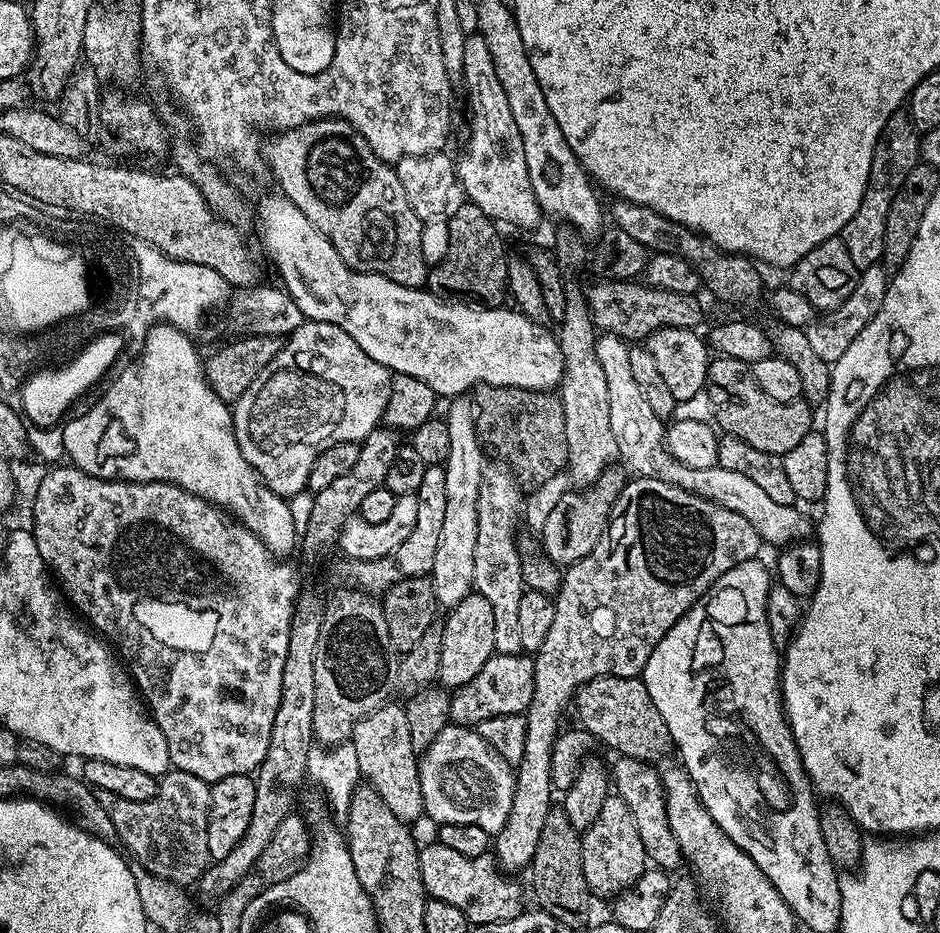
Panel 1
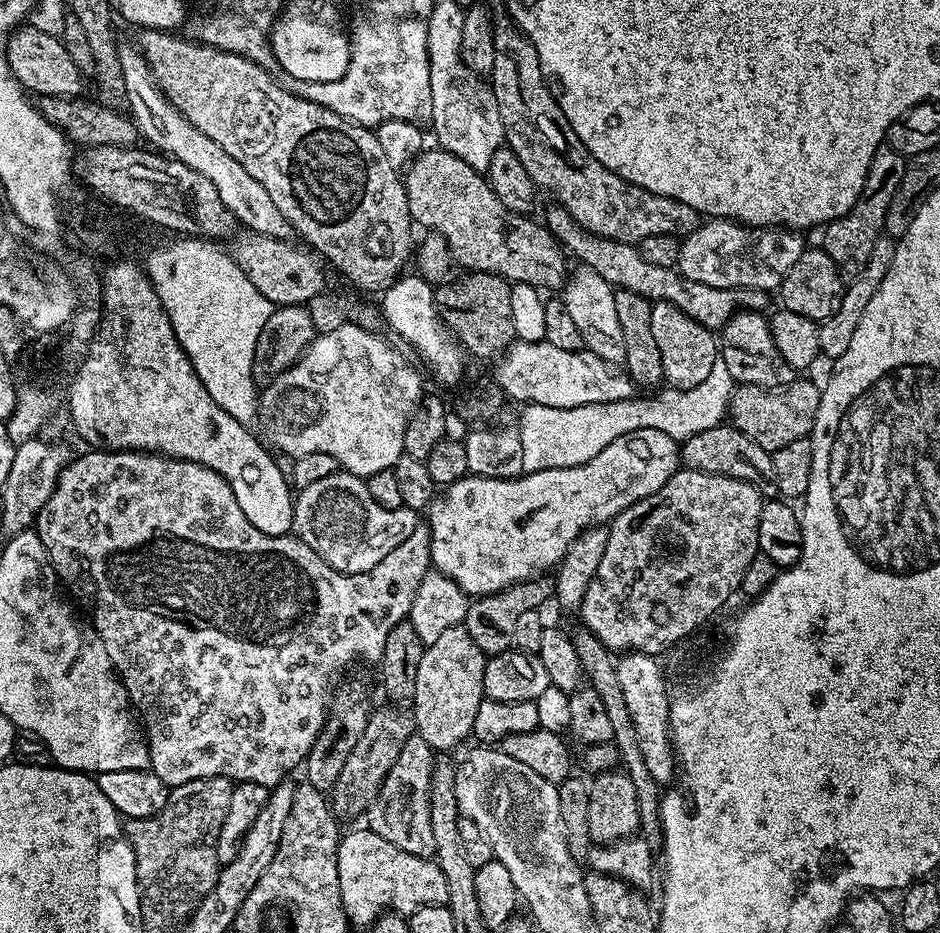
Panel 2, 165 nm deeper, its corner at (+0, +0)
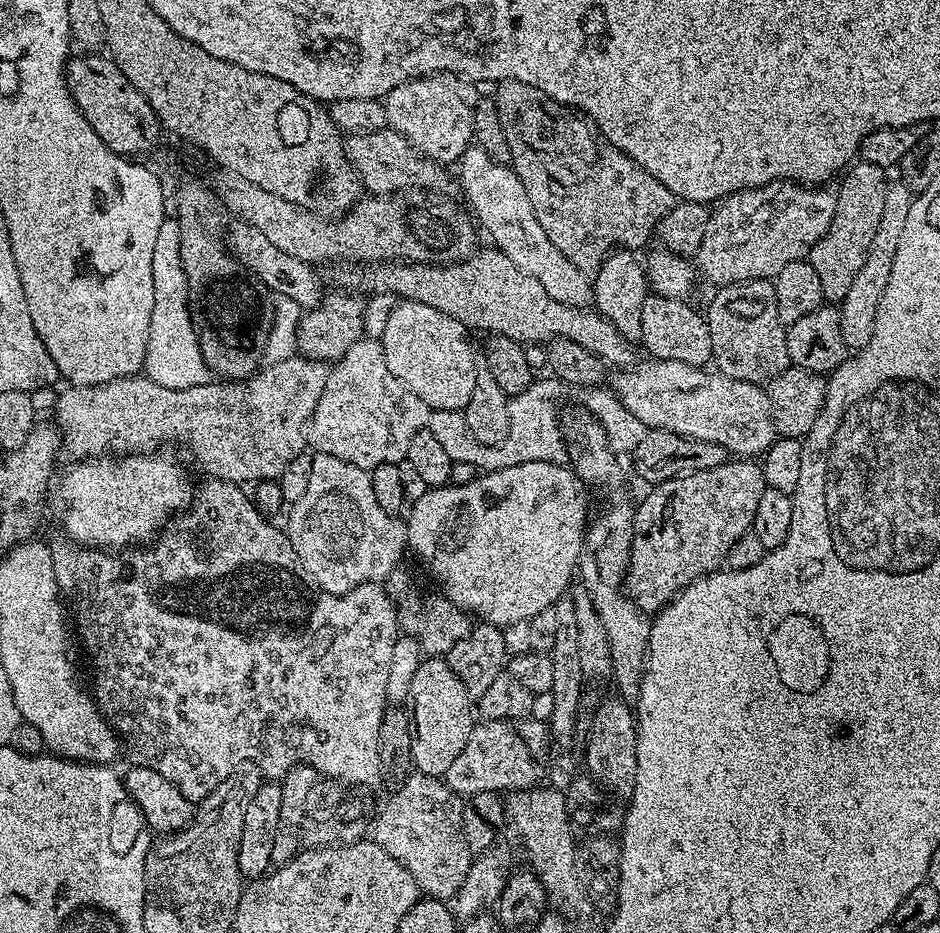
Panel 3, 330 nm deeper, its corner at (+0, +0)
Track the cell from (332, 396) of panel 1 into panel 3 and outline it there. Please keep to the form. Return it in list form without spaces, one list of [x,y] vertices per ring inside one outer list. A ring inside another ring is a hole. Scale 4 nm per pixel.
[[[361,338],[358,342],[354,342],[354,346],[350,346],[350,350],[346,350],[346,354],[335,361],[334,367],[328,373],[328,381],[326,382],[326,390],[322,390],[322,398],[318,398],[318,406],[314,410],[310,421],[310,444],[316,447],[317,453],[325,452],[334,458],[342,458],[342,462],[350,462],[354,466],[365,470],[371,470],[382,466],[383,464],[399,464],[401,460],[407,457],[410,450],[410,441],[414,439],[414,434],[418,434],[418,430],[429,427],[430,424],[430,409],[422,398],[418,398],[405,382],[400,378],[396,378],[386,366],[386,357],[383,353],[383,346],[380,340],[370,340]]]

